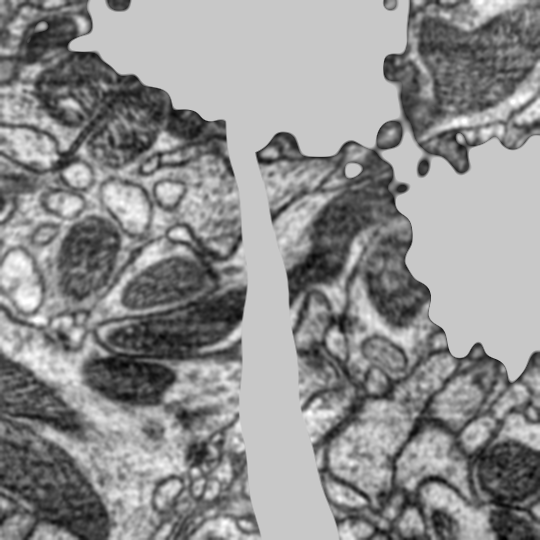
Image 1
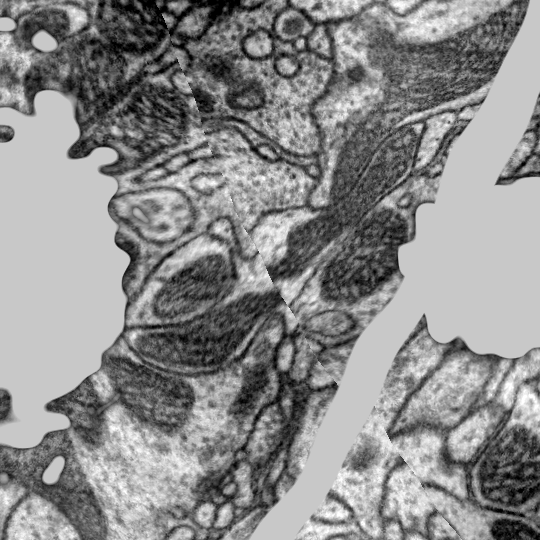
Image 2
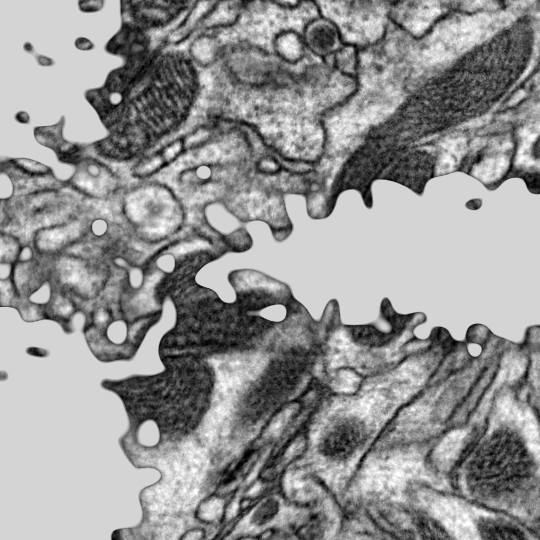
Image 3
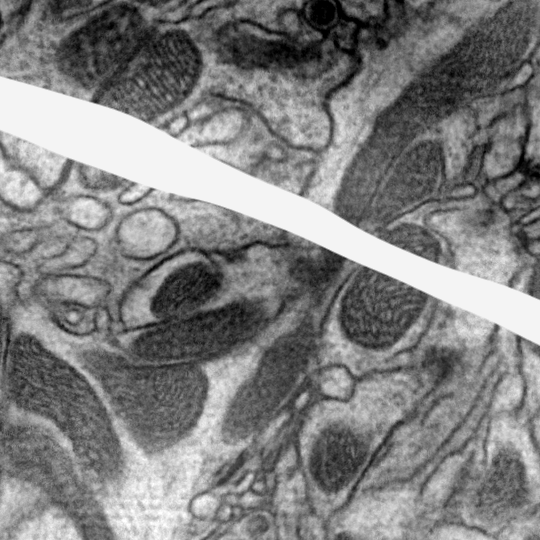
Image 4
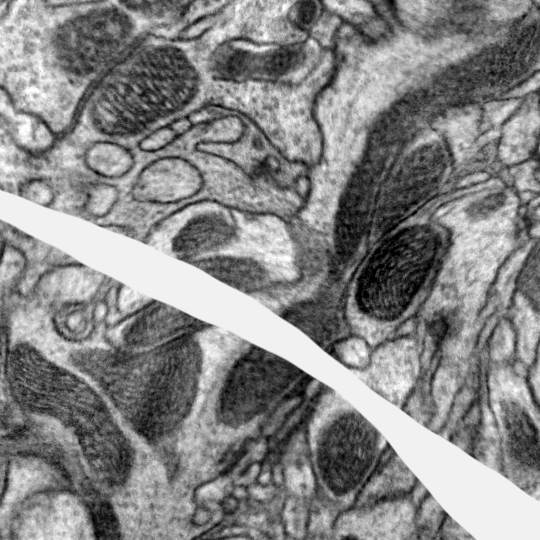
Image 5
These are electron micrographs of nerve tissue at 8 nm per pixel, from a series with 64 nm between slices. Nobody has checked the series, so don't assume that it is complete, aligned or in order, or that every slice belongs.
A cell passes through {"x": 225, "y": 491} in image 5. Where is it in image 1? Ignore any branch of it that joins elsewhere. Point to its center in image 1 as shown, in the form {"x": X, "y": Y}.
{"x": 198, "y": 487}

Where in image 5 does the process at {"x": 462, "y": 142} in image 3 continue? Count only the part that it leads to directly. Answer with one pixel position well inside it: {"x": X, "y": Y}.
{"x": 460, "y": 123}

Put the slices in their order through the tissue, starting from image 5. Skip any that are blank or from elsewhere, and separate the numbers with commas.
5, 4, 3, 2, 1

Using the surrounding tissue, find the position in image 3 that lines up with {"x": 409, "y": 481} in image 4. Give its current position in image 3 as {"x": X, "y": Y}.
{"x": 414, "y": 453}

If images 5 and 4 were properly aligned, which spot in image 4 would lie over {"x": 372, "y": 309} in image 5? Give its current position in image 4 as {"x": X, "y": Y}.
{"x": 357, "y": 336}

